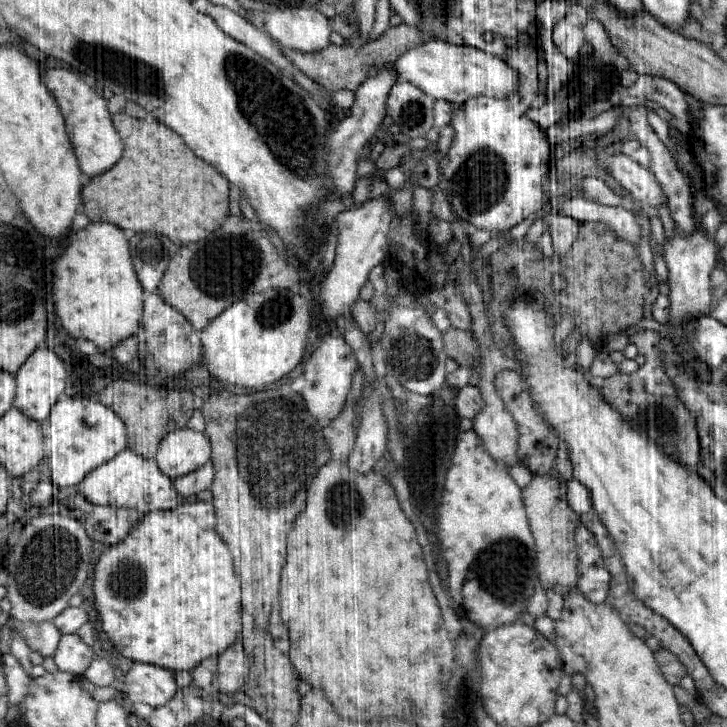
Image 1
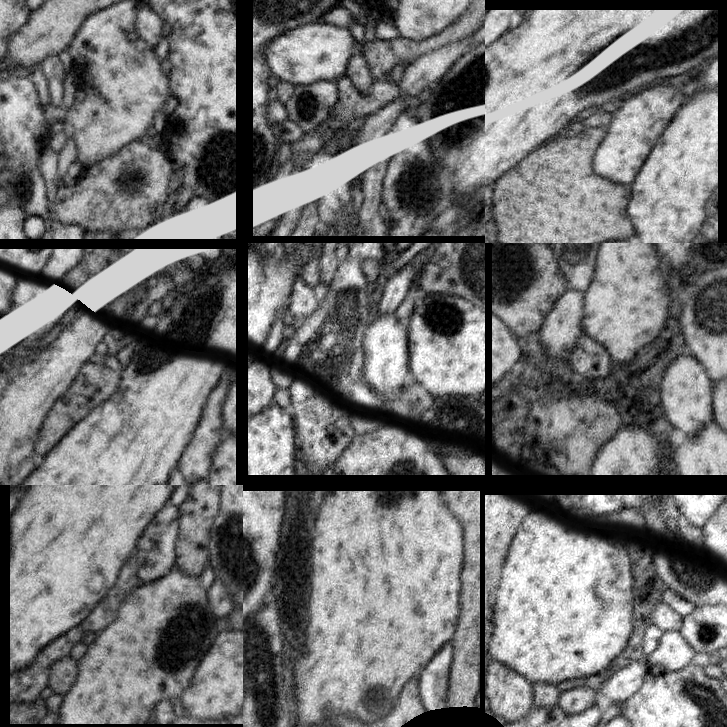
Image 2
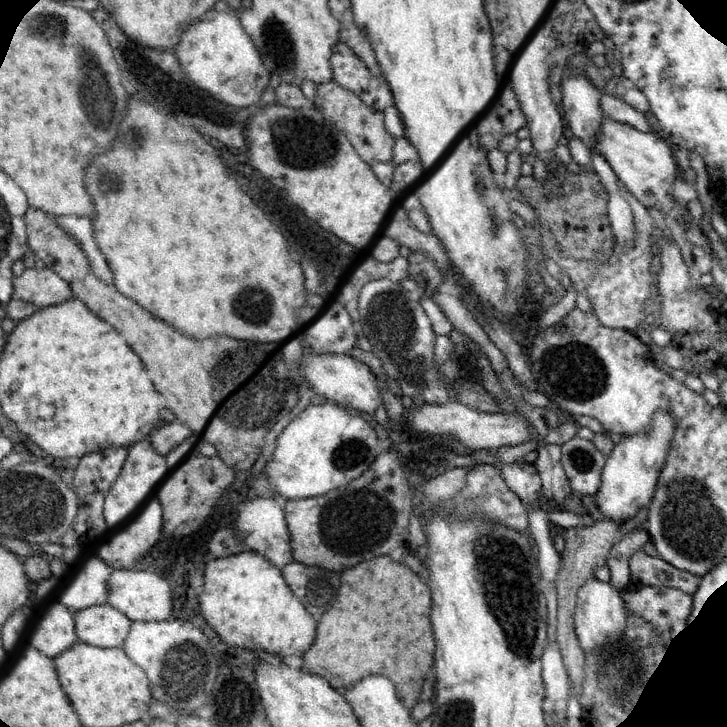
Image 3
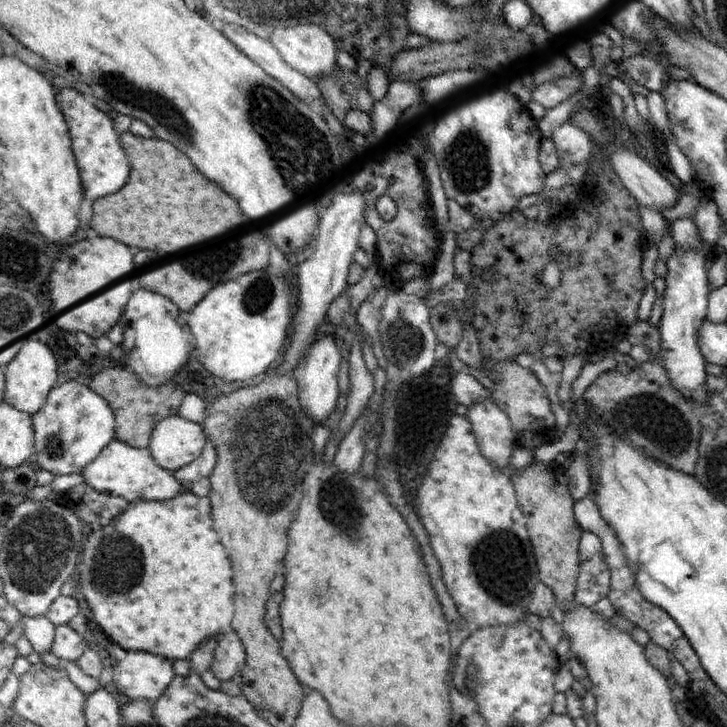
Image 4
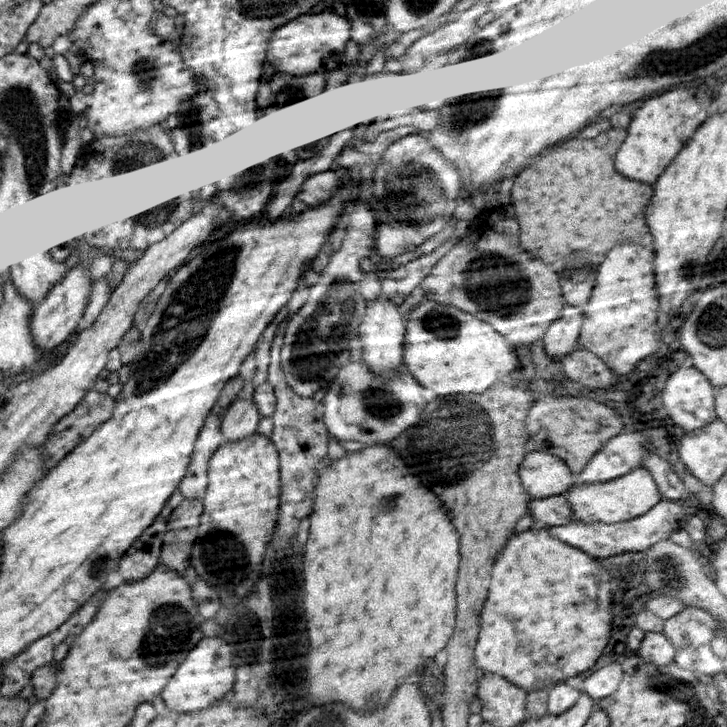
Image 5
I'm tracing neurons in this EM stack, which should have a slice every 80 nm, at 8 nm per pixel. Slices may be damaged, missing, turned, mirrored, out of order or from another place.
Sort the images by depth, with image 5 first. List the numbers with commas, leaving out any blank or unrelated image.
5, 2, 3, 1, 4

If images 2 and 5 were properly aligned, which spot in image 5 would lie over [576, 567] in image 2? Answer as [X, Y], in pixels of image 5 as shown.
[564, 579]

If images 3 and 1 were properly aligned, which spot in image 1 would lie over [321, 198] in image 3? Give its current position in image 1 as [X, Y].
[470, 514]

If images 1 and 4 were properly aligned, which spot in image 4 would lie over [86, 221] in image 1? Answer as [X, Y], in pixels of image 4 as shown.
[94, 235]

